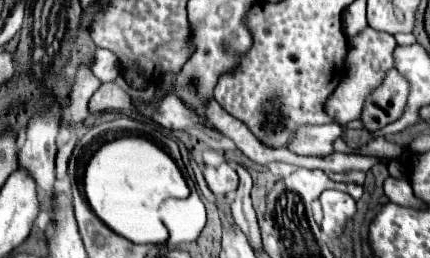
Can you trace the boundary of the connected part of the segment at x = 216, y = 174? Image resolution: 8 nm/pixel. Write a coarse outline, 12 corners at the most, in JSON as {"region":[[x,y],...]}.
{"region":[[221,162],[219,168],[205,168],[209,190],[225,196],[237,190],[239,178],[233,166]]}

